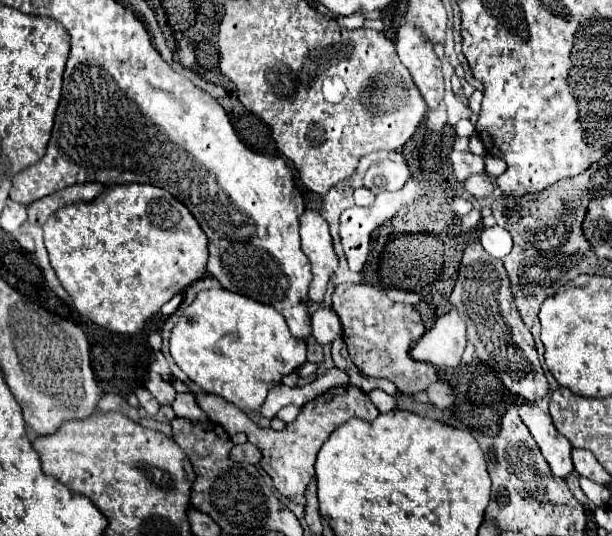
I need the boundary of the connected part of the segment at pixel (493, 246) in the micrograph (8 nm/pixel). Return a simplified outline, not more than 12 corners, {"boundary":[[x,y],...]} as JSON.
{"boundary":[[500,226],[482,230],[484,250],[502,260],[512,250],[512,236]]}

